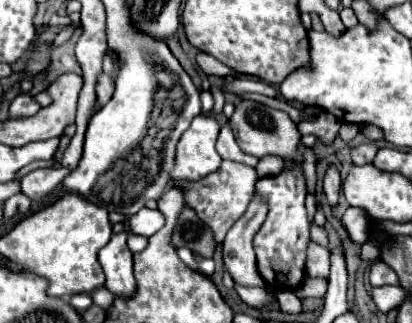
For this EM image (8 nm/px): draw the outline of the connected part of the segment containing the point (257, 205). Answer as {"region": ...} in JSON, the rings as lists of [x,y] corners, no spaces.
{"region":[[[254,193],[246,213],[232,225],[232,229],[226,233],[226,239],[222,243],[224,265],[228,267],[232,279],[246,287],[264,285],[264,279],[260,277],[260,273],[256,269],[252,239],[256,235],[256,229],[260,229],[260,225],[264,223],[266,211],[268,211],[268,207]]]}

